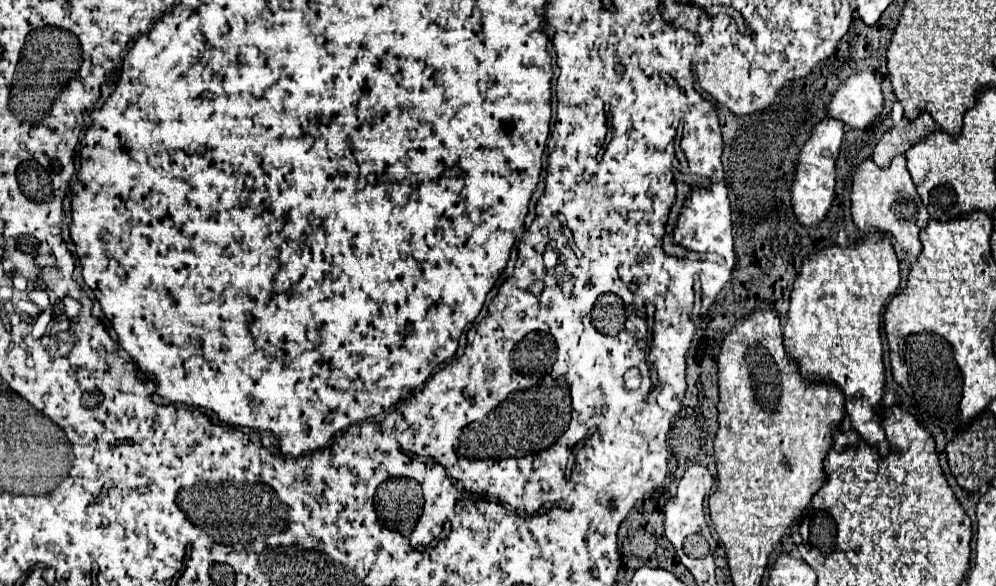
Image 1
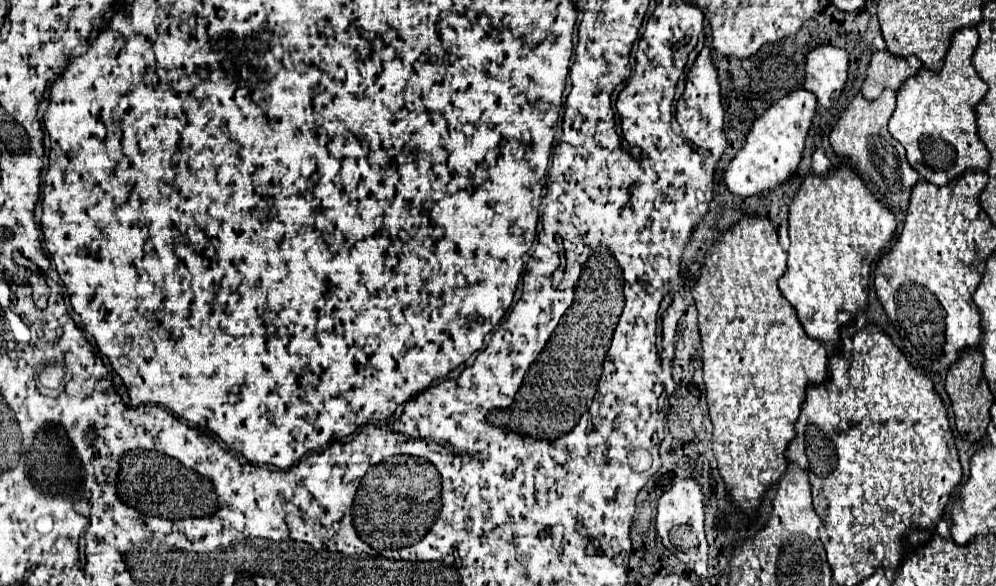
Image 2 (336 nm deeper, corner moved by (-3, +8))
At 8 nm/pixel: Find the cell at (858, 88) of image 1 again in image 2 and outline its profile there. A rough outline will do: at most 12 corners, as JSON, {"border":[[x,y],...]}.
{"border":[[807,54],[805,90],[831,108],[849,80],[849,54]]}

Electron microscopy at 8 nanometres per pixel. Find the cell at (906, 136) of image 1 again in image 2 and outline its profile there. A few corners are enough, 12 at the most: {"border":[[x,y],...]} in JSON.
{"border":[[875,52],[863,96],[875,100],[883,88],[899,92],[923,70],[919,58]]}

